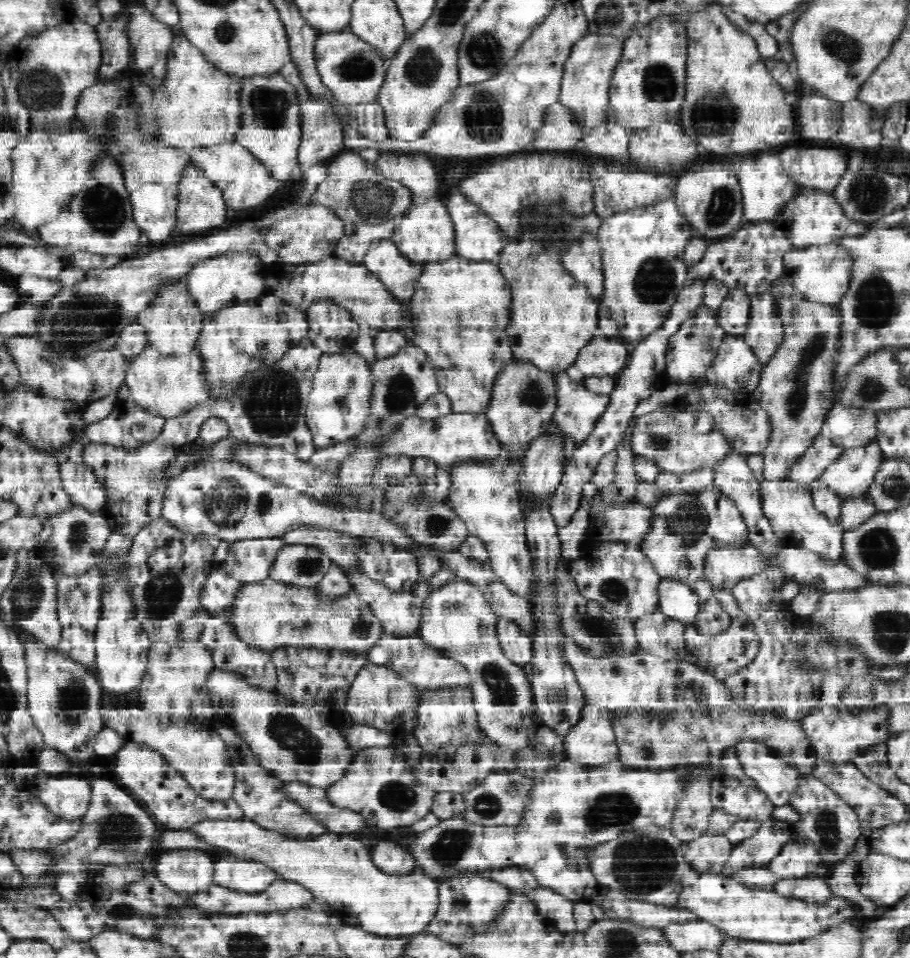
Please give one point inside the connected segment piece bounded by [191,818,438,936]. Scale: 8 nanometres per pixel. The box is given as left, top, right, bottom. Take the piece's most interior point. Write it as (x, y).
(339, 870)

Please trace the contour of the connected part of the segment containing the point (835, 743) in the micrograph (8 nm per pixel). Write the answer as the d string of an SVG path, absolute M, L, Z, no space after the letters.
M823 705L814 708L804 718L803 727L815 747L817 757L823 761L842 763L853 761L858 758L863 750L870 745L887 742L893 732L891 724L888 724L890 712L885 705L876 706L848 706L838 708L837 706Z

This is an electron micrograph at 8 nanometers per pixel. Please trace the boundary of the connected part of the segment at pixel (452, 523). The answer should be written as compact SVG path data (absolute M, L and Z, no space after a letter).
M408 473L398 484L390 484L383 489L382 516L390 519L404 535L408 535L418 545L429 545L433 550L444 553L456 551L459 544L469 535L467 524L452 508L447 498L432 500L425 492L428 478Z

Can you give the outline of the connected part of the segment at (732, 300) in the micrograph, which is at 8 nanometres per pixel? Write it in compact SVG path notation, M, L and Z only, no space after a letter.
M734 288L728 292L718 308L720 326L730 335L740 335L746 331L751 312L751 298L745 290Z

